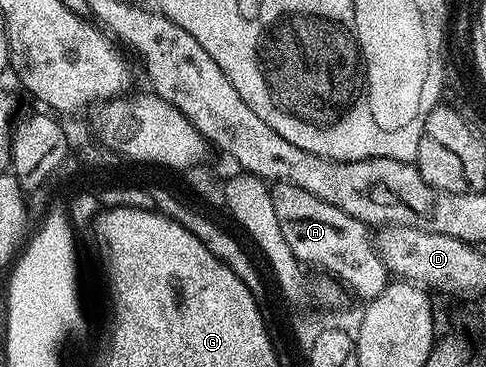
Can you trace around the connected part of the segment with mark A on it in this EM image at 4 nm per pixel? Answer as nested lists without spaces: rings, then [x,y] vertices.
[[[291,182],[278,183],[271,196],[284,238],[303,264],[320,266],[324,275],[334,278],[362,300],[375,298],[387,287],[389,271],[375,247],[373,234],[367,231],[368,223],[362,218],[355,218]]]

